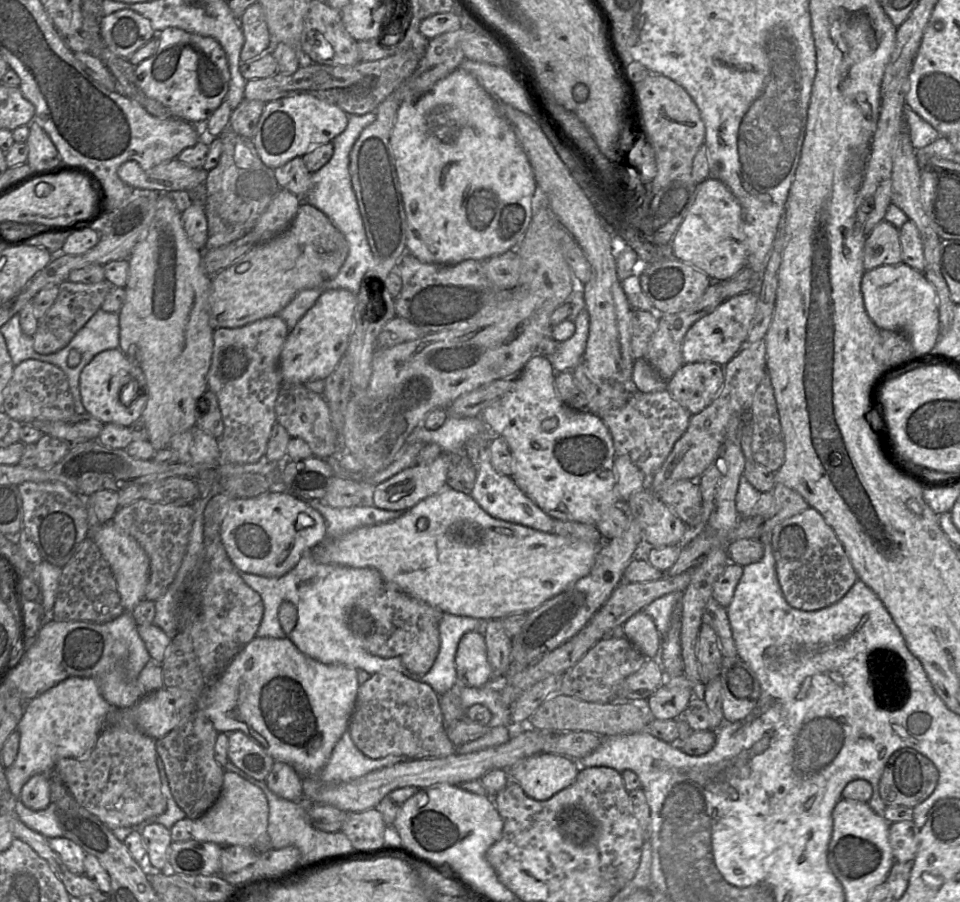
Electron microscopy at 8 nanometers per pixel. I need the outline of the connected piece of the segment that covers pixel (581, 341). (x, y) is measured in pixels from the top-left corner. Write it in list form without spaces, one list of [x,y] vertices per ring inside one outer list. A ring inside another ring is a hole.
[[[581,310],[574,320],[575,332],[565,341],[558,342],[556,350],[546,355],[556,373],[572,371],[581,362],[589,335],[589,314]]]

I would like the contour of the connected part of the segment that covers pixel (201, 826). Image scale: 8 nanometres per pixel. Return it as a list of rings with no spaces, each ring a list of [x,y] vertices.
[[[224,770],[218,799],[203,815],[193,820],[193,839],[221,846],[240,845],[262,854],[273,849],[267,832],[268,816],[268,802],[263,791],[241,776]]]

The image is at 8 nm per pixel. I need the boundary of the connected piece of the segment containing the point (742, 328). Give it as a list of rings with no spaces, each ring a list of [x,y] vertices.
[[[747,291],[726,299],[713,312],[697,320],[687,331],[682,343],[685,363],[712,362],[726,365],[747,342],[750,323],[758,301],[756,291]]]

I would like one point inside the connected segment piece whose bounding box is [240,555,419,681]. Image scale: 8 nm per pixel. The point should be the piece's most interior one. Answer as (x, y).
(322, 593)

